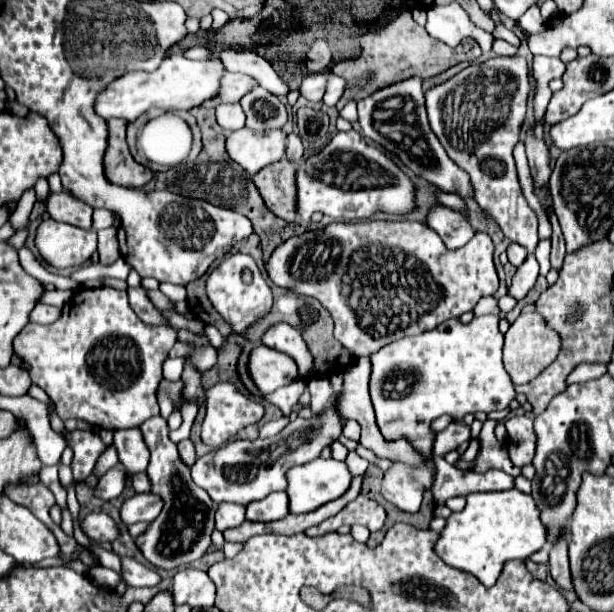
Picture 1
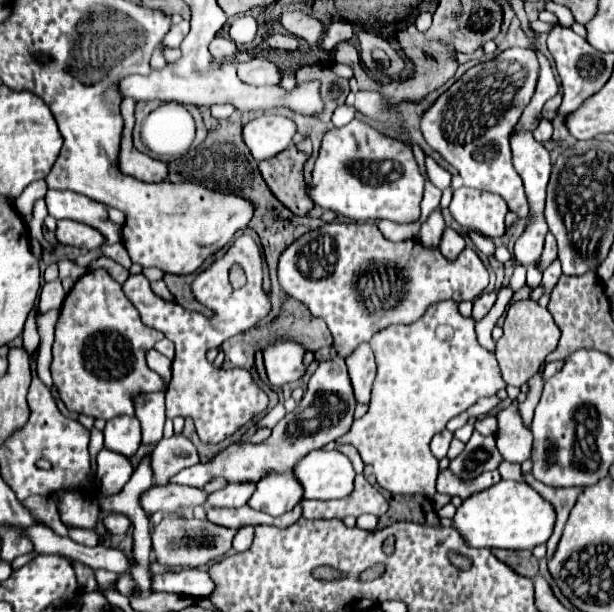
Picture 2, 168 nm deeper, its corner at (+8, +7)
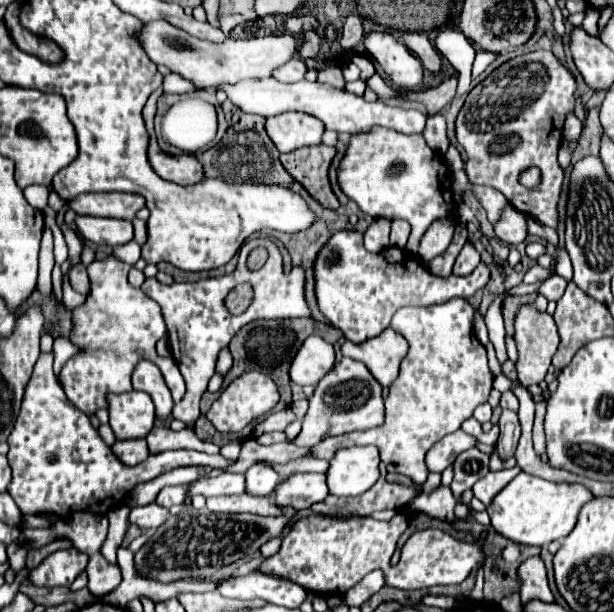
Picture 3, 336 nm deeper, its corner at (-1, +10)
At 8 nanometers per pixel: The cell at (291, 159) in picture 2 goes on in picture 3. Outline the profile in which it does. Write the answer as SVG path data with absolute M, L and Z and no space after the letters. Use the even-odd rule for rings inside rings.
M313 145L285 153L279 157L279 161L287 169L287 173L297 183L301 183L321 207L337 209L339 201L335 199L327 179L327 167L333 157L335 157L335 147Z

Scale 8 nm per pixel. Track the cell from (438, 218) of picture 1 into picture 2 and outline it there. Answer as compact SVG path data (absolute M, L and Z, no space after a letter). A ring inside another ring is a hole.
M446 228L444 236L442 236L442 242L440 242L440 252L442 256L446 256L446 260L456 260L458 254L466 248L466 242L464 242L464 236L458 234L456 230L452 228Z

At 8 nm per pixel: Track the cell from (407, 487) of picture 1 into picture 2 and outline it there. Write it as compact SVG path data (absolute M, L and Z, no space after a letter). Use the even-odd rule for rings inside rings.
M444 300L440 304L428 306L420 320L412 324L390 324L384 330L376 332L376 336L370 340L378 364L370 410L362 418L354 420L350 432L338 438L336 444L354 446L364 464L370 464L374 468L378 484L390 494L422 494L432 498L436 494L438 476L438 460L432 456L428 446L432 436L442 432L448 420L468 410L478 398L494 396L500 388L506 388L498 372L498 362L494 354L490 354L478 344L474 324L476 322L472 318L464 318L458 312L454 300ZM442 324L446 324L446 330L438 330L438 326Z

